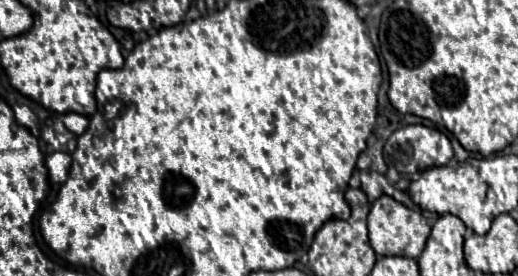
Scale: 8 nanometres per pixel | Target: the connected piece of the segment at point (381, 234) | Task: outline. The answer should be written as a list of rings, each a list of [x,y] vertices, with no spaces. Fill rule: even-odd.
[[[380,196],[372,204],[370,214],[368,214],[368,230],[370,230],[370,244],[374,252],[380,256],[418,258],[430,236],[430,226],[426,218],[418,210],[410,210],[390,196]]]

